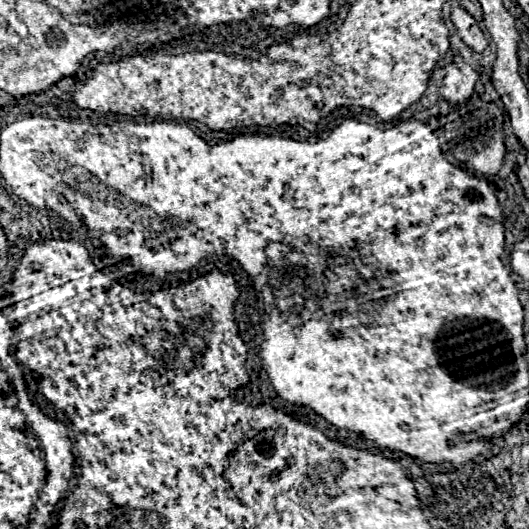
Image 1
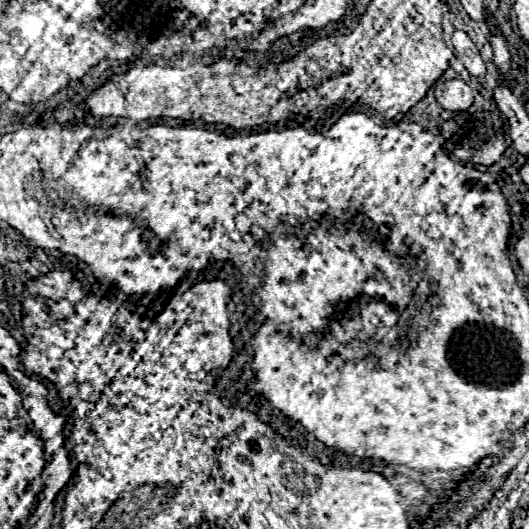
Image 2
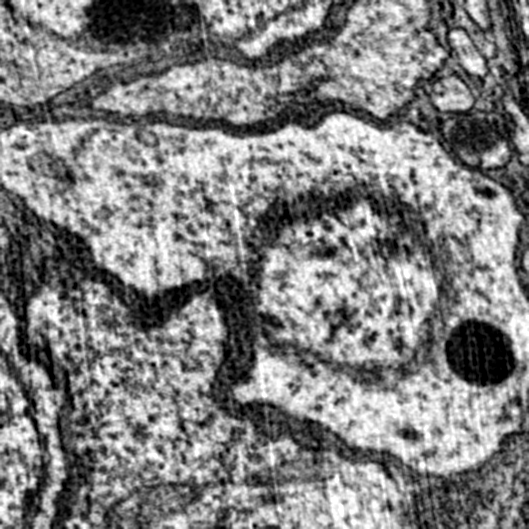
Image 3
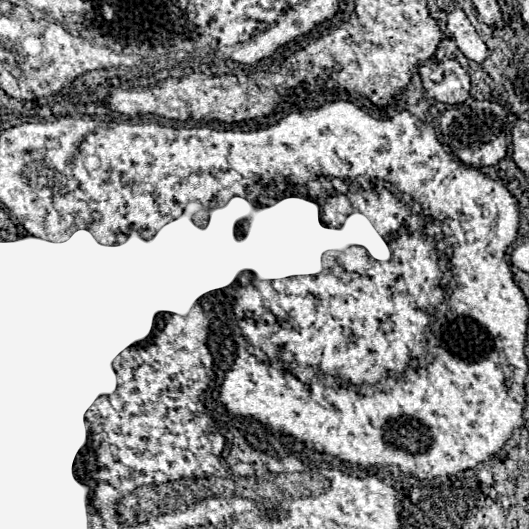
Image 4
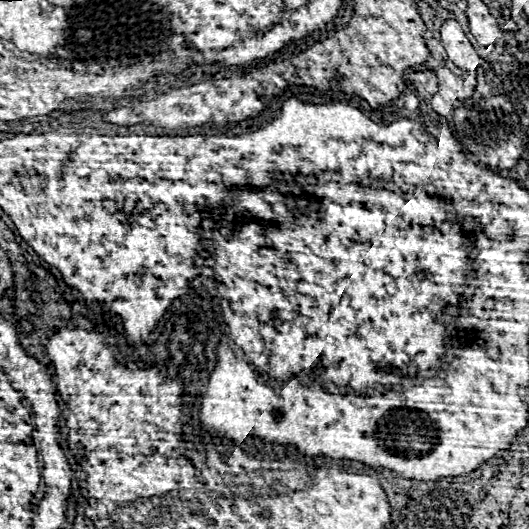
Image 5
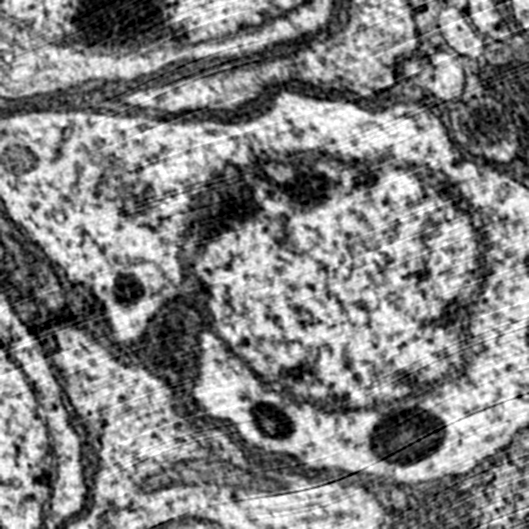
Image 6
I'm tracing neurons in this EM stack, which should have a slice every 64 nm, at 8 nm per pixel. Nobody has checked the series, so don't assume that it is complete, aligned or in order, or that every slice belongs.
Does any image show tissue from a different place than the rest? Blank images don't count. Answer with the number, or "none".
none

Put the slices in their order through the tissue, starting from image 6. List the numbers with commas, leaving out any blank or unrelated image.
6, 5, 4, 3, 2, 1

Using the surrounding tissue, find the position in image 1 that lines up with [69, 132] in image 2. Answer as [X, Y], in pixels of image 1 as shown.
[72, 121]

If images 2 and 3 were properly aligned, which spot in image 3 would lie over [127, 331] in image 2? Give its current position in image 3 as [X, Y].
[127, 320]

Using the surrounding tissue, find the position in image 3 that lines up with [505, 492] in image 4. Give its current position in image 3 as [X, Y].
[500, 502]

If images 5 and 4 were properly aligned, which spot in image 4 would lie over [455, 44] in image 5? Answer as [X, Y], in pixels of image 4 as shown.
[461, 33]

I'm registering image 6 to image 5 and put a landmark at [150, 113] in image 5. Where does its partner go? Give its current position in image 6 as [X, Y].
[149, 96]

